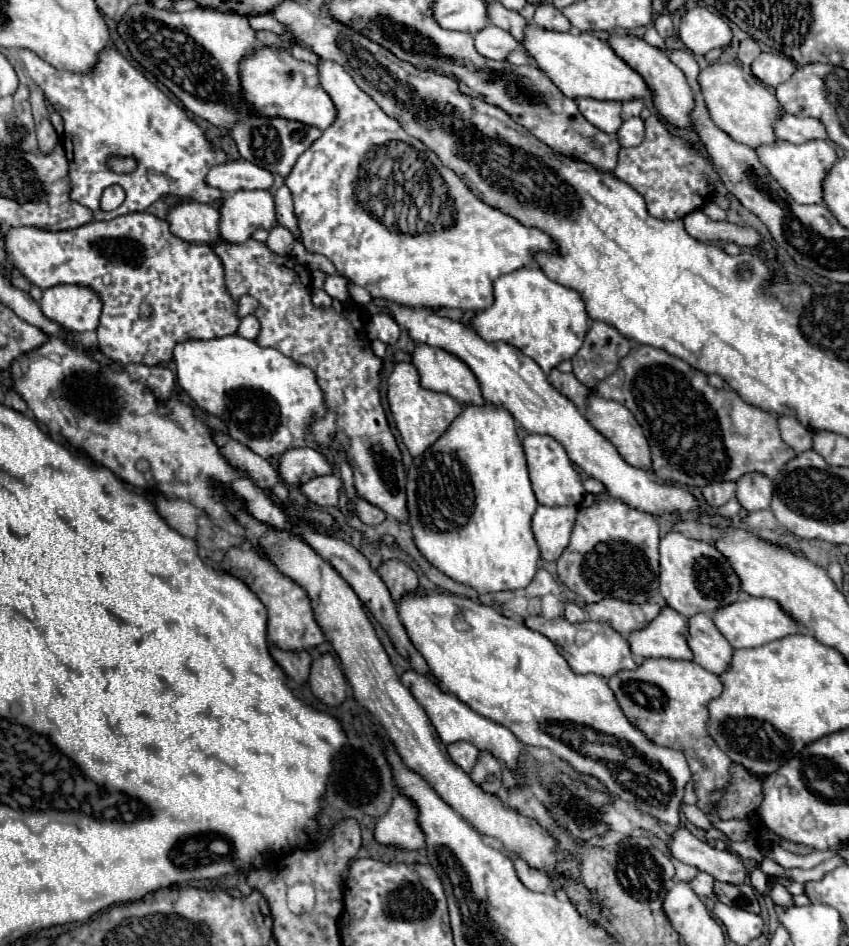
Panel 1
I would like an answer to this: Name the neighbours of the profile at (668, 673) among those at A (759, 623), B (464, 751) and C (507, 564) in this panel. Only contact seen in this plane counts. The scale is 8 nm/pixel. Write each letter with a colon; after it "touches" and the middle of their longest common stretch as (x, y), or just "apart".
A: apart
B: apart
C: apart

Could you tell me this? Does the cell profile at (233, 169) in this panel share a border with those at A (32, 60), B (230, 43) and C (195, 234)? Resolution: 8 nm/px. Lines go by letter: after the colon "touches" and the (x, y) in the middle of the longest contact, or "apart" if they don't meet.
A: touches (209, 183)
B: touches (259, 166)
C: apart

